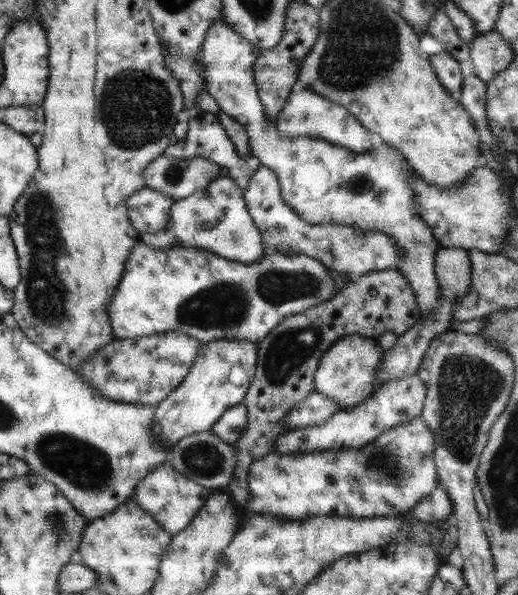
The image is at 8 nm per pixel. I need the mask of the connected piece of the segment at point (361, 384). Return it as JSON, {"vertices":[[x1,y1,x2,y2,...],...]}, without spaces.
{"vertices":[[347,335,337,339,327,348,317,363,313,384,314,391,335,400,341,410,359,405,376,390,374,376,380,366,384,351,376,344,375,339,361,335]]}

